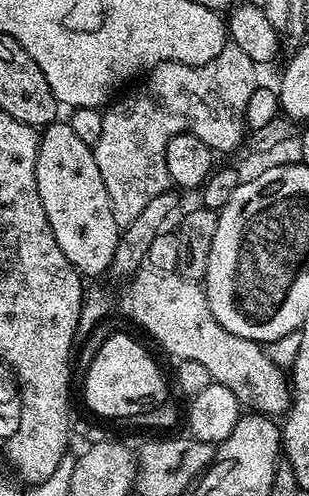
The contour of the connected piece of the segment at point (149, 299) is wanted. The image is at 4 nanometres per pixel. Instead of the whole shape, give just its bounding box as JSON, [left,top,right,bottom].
[127,269,291,417]

